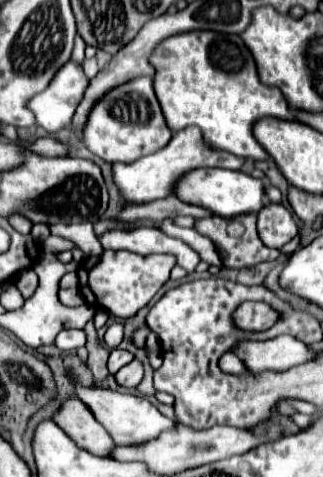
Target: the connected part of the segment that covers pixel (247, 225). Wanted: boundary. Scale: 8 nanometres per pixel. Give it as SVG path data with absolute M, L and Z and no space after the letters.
M220 216L202 218L196 224L200 234L212 238L226 268L240 270L280 256L280 250L264 246L258 238L256 216L236 216L230 224L238 228L236 234L228 232L228 220L222 220Z

